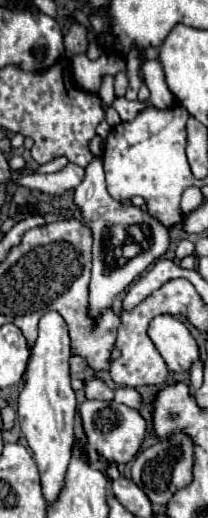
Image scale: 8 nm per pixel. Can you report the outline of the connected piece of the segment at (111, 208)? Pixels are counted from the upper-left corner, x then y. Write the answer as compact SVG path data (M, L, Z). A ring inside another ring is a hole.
M94 156L92 162L86 166L86 176L80 182L80 186L76 188L74 202L80 206L84 222L90 226L90 230L94 234L90 316L96 318L98 314L102 314L102 310L112 306L112 300L116 294L124 292L136 276L140 276L154 260L158 260L168 250L168 230L156 218L152 218L148 212L144 212L136 206L122 206L108 194L100 156ZM130 242L138 242L142 250L136 258L124 260L120 256L120 250L124 244L130 244ZM114 248L116 248L116 252L114 252ZM114 262L116 262L116 268L114 268Z

